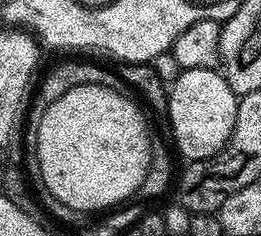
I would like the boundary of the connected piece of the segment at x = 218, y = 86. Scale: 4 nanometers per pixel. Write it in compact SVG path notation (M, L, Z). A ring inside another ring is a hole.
M186 68L168 88L168 111L166 119L172 127L171 143L176 143L175 151L185 156L185 161L205 160L221 152L228 144L230 134L236 125L236 106L238 97L228 85L228 80L216 68Z

